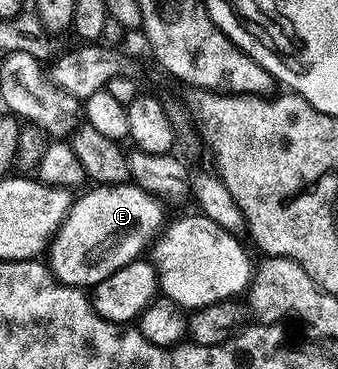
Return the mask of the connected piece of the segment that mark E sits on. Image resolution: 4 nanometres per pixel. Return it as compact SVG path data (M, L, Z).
M97 184L90 192L82 191L74 199L64 222L57 227L47 249L50 272L72 288L91 290L115 270L138 259L152 245L162 229L162 201L138 184Z

